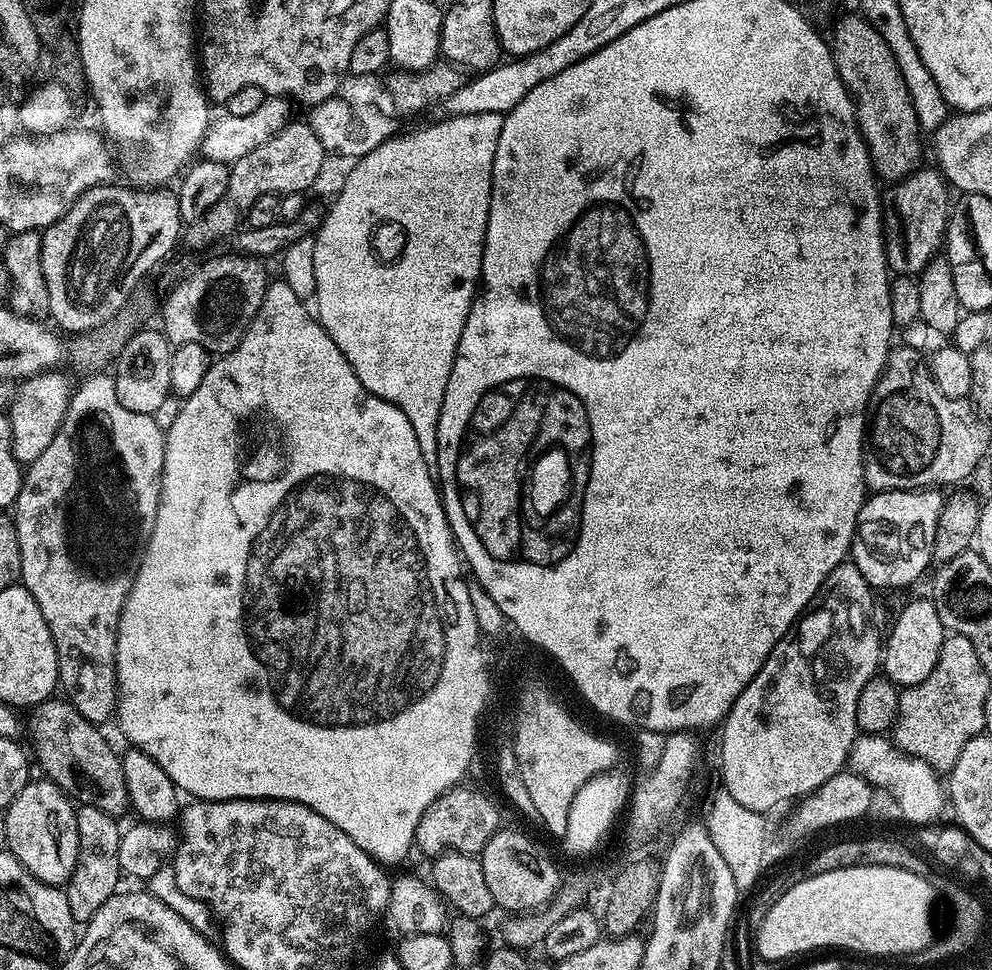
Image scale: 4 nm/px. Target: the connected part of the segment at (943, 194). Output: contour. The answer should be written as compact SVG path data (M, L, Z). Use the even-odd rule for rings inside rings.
M935 167L932 168L917 168L911 176L893 183L892 192L883 193L884 255L888 257L893 273L918 274L945 243L950 215L950 188L943 175Z

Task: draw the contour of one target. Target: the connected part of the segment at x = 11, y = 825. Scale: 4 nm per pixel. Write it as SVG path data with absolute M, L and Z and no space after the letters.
M47 778L29 779L26 787L8 803L6 818L6 848L22 862L34 878L44 884L67 885L78 862L80 839L73 801Z

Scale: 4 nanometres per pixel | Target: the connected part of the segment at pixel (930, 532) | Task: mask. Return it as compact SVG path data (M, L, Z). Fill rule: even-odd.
M936 490L915 492L877 492L869 495L858 514L856 533L852 539L851 563L858 566L862 578L874 590L880 588L908 588L933 563L932 551L936 537L936 523L945 502L943 495Z

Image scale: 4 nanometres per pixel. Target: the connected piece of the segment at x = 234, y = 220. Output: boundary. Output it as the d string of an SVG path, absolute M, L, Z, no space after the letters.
M308 122L288 123L277 136L270 138L270 142L262 142L258 150L250 150L246 158L238 158L238 162L230 165L226 192L218 203L210 206L210 210L206 210L204 216L189 227L192 228L189 232L187 229L183 233L183 243L192 248L204 248L223 236L231 237L241 227L239 224L247 217L250 206L254 206L255 200L262 198L262 194L289 196L291 192L307 193L307 188L319 178L324 168L324 158L326 151Z

